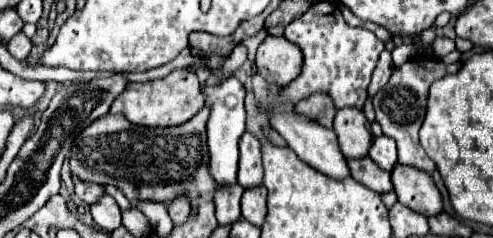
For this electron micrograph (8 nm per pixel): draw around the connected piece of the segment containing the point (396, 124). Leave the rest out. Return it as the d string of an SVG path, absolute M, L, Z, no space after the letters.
M416 57L406 61L400 67L394 67L390 81L374 95L374 111L376 111L376 121L380 123L384 135L392 137L398 145L398 163L402 165L412 165L416 169L422 169L426 173L432 173L436 169L434 161L424 153L418 141L418 129L424 121L426 113L426 99L428 99L428 87L448 75L448 67L436 59L436 57Z

